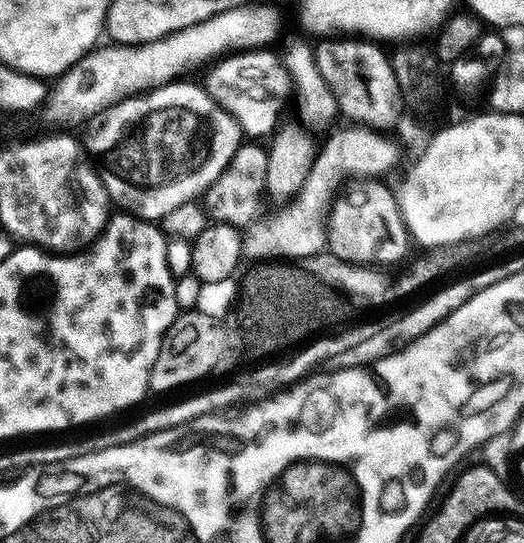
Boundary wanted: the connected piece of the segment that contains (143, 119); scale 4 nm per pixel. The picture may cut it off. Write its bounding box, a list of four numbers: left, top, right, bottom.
[83,83,243,223]

